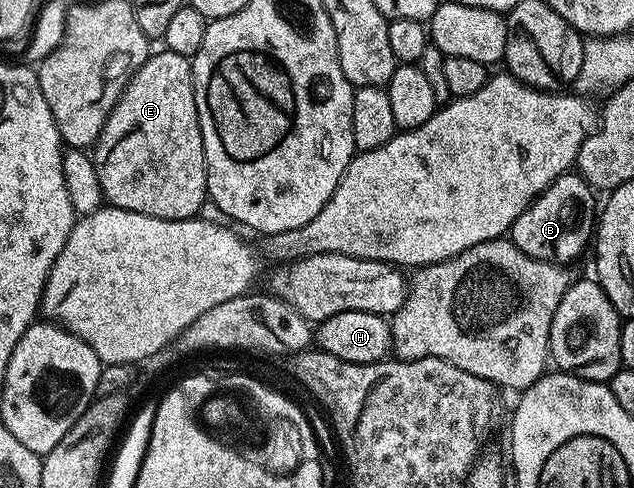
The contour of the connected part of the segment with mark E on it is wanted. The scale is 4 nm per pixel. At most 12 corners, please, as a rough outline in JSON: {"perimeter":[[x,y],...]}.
{"perimeter":[[151,52],[93,146],[113,208],[208,198],[191,58]]}

